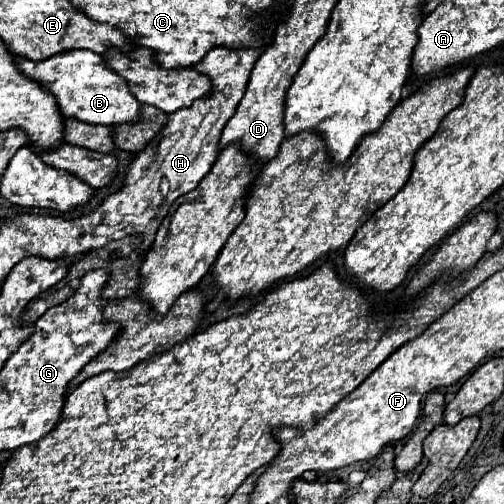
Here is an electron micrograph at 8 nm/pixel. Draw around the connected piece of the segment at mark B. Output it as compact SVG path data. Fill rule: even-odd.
M69 50L69 52L55 54L49 60L43 60L43 62L31 62L27 58L17 58L17 66L19 66L19 70L23 74L37 80L47 92L57 96L59 110L61 110L61 114L65 118L75 118L75 120L81 120L81 122L87 122L87 124L115 126L115 124L121 124L123 120L135 120L135 116L139 116L139 104L141 102L133 98L133 94L131 94L131 90L127 86L127 80L121 78L117 72L113 72L105 64L103 56L99 56L99 54L91 52L91 50Z

